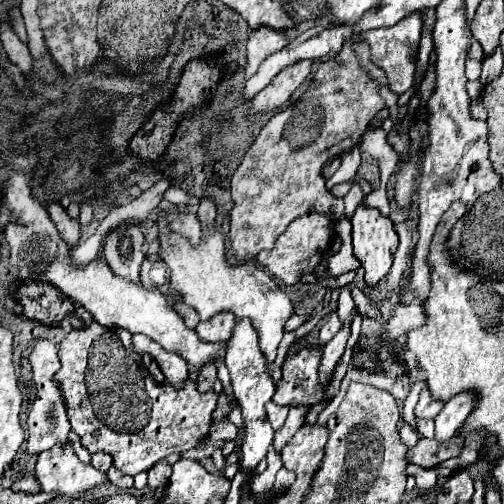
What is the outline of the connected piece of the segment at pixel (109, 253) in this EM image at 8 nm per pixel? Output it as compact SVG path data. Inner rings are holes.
M122 225L110 233L104 243L106 263L118 277L128 281L140 281L140 265L144 261L144 235L140 225Z

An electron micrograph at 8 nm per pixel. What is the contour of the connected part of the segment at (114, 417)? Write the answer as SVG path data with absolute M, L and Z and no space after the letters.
M92 321L84 329L74 329L68 333L68 337L58 345L58 357L60 357L60 371L56 373L56 381L60 383L64 401L68 405L68 417L72 423L74 433L78 433L80 443L90 453L108 453L114 459L114 467L124 475L136 475L142 471L148 471L154 463L160 459L194 449L196 443L206 437L210 423L212 423L212 411L216 409L218 395L214 391L198 393L194 381L186 381L184 389L174 389L172 385L158 385L142 365L142 357L138 353L132 353L128 331L120 327L102 327L100 323Z

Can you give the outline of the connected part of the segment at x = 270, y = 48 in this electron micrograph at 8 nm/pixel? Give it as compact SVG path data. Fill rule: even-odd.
M260 27L260 29L254 29L250 33L250 39L248 39L248 67L246 67L246 77L252 77L260 63L270 57L272 53L280 51L284 45L288 45L290 37L280 31L280 29L272 29L272 27Z

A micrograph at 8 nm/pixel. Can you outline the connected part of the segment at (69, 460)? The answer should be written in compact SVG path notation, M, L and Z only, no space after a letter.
M54 445L50 451L42 451L36 463L36 479L44 493L58 493L60 497L76 497L84 491L100 487L108 481L108 475L84 465L68 445L62 449Z

